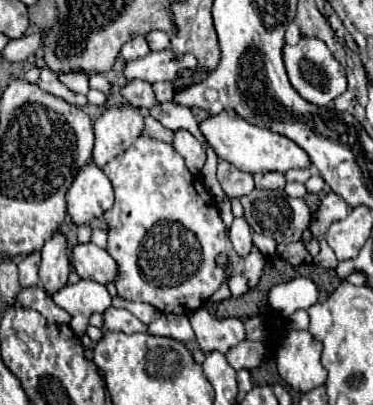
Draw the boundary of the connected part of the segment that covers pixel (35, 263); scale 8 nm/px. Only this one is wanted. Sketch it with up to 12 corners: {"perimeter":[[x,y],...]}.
{"perimeter":[[40,252],[18,264],[22,288],[40,284]]}

